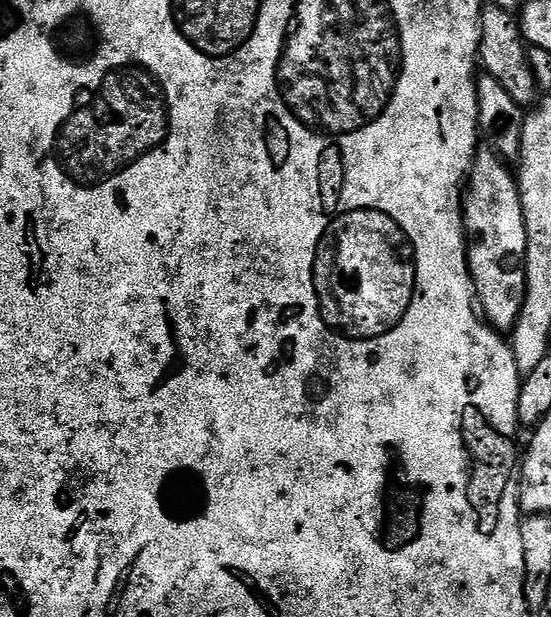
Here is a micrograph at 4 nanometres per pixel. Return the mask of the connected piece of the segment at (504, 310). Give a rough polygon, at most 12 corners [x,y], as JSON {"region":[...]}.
{"region":[[476,152],[463,227],[477,305],[514,330],[527,298],[516,174]]}

